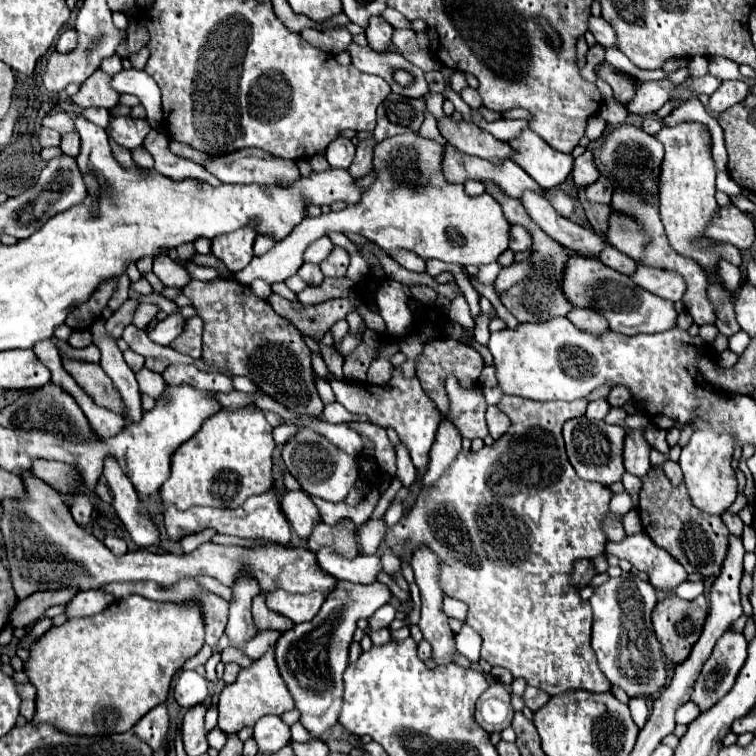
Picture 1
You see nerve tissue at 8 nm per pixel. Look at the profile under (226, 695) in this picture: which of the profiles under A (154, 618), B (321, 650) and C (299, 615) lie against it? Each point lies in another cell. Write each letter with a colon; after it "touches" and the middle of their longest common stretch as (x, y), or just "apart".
A: apart
B: touches (282, 677)
C: apart

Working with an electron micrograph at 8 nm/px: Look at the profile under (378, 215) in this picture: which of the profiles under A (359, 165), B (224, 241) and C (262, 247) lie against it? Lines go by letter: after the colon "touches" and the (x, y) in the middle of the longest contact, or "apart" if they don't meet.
A: touches (373, 156)
B: touches (245, 266)
C: touches (267, 250)

